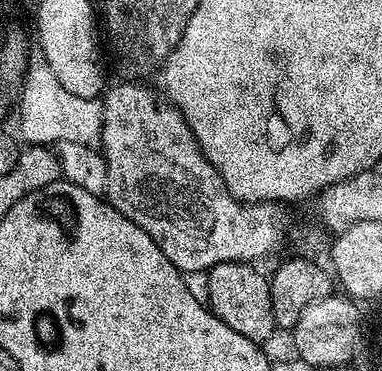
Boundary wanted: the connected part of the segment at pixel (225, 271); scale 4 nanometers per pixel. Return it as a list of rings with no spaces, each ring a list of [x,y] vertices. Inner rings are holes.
[[[243,261],[218,263],[208,269],[208,296],[207,304],[215,316],[221,318],[230,329],[244,334],[258,344],[265,344],[277,330],[273,318],[273,304],[271,283],[268,275],[257,270],[256,265]]]

